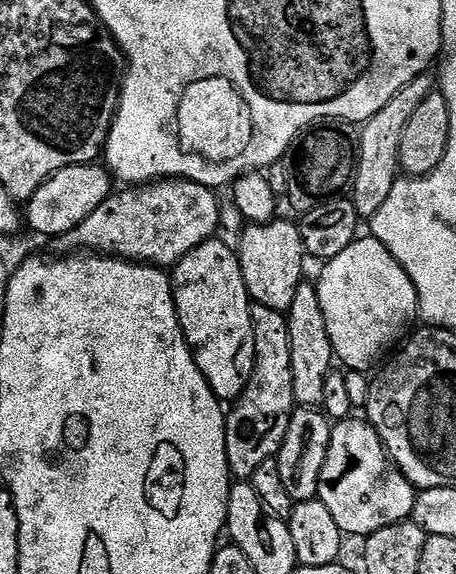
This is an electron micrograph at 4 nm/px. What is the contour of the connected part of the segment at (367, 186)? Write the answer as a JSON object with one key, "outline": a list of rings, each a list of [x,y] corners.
{"outline":[[[434,73],[419,74],[412,82],[405,84],[381,112],[362,123],[359,136],[359,163],[355,169],[353,183],[353,201],[360,219],[369,220],[377,212],[381,212],[381,204],[389,200],[389,192],[393,192],[393,184],[401,177],[399,149],[401,136],[405,136],[405,124],[409,124],[409,116],[421,108],[423,101],[436,89],[437,78]]]}

